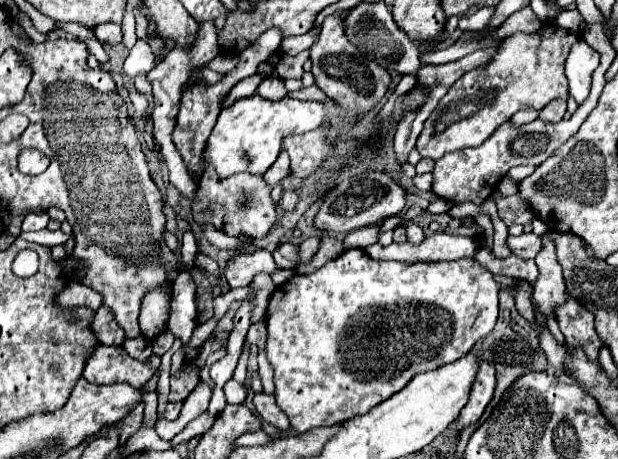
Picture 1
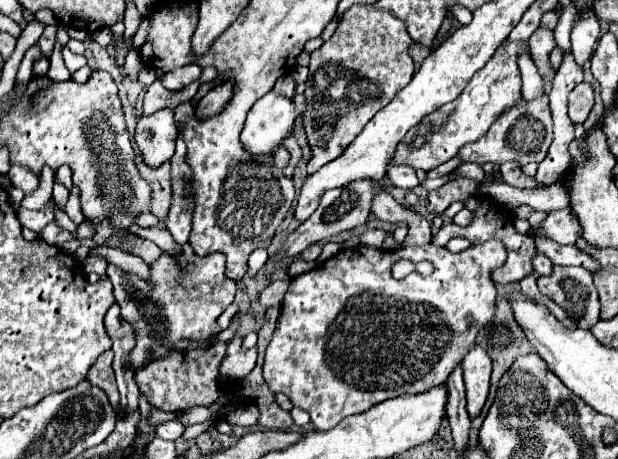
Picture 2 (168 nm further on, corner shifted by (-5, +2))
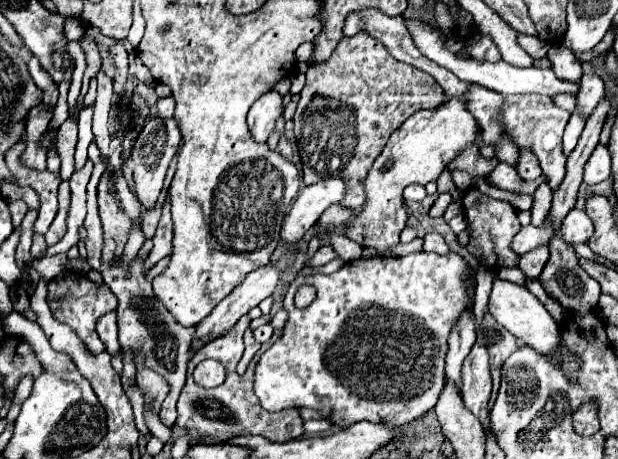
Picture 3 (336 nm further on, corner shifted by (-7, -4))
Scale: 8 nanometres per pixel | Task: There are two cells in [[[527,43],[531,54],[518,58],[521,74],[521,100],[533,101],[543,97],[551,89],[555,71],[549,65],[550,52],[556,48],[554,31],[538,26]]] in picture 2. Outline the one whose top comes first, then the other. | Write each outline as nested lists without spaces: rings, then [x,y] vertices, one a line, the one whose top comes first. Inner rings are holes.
[[[538,26],[538,29],[535,29],[527,43],[531,49],[530,56],[539,69],[539,73],[542,74],[545,88],[548,91],[551,89],[553,77],[555,77],[555,71],[553,71],[548,61],[550,52],[556,48],[554,31],[548,29],[548,27]]]
[[[529,54],[518,58],[518,68],[521,74],[521,100],[529,102],[547,94],[542,74]]]

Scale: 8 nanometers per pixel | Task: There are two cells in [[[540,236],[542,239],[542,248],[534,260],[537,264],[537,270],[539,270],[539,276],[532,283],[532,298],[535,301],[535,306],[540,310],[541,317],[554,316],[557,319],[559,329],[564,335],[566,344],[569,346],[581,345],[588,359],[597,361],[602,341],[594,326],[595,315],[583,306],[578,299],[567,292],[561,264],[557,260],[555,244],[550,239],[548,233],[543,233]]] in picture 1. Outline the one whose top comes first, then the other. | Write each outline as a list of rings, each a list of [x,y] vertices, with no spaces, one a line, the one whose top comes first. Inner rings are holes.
[[[548,233],[540,235],[542,248],[535,256],[535,263],[539,276],[532,283],[532,298],[535,306],[540,310],[541,317],[555,316],[555,308],[566,300],[565,286],[561,264],[558,263],[555,244]]]
[[[568,292],[565,303],[555,308],[554,317],[566,344],[581,345],[588,359],[597,361],[602,341],[594,326],[595,315]]]

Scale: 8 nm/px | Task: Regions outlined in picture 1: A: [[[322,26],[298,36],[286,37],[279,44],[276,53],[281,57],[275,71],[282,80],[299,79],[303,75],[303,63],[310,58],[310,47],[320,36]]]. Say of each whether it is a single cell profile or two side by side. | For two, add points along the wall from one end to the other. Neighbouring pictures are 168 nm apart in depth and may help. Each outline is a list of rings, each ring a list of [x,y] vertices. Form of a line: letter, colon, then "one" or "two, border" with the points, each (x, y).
A: two, border (309, 50), (306, 49), (293, 55), (279, 55)

